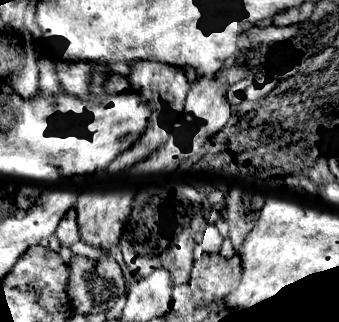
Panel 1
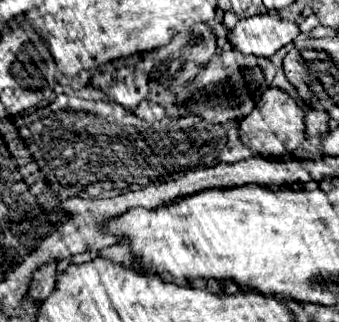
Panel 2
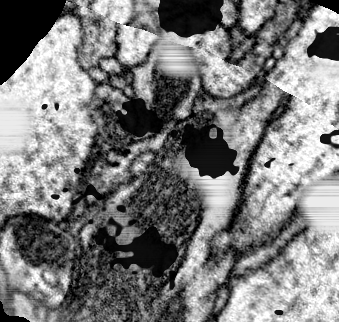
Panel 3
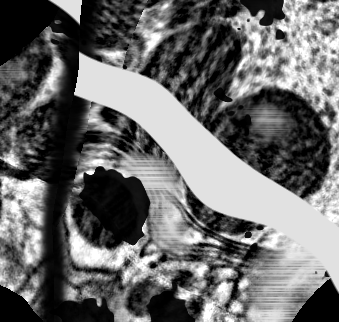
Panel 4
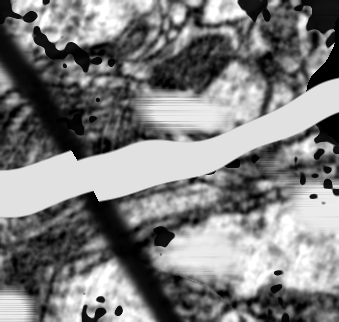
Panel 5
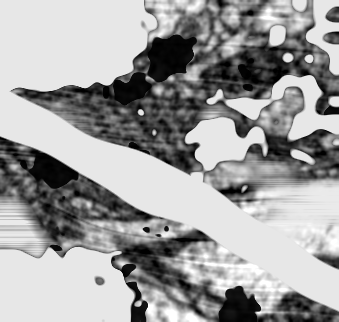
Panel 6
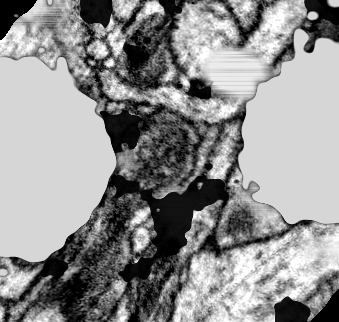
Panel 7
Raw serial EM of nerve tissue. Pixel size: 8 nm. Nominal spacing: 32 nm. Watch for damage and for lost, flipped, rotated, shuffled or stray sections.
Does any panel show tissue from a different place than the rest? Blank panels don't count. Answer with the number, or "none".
4

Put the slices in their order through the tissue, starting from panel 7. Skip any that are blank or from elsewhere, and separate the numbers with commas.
7, 1, 5, 6, 3, 2

